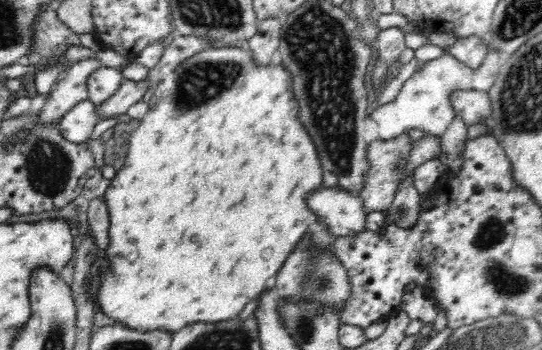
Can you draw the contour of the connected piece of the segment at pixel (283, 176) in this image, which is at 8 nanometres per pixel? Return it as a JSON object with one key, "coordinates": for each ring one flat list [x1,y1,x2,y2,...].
{"coordinates":[[207,48,192,54,189,58,186,58,179,66,175,67,169,75,165,75,155,86,153,96,149,100,149,110,147,110,145,116,139,119,139,125,132,131,125,161,120,170,115,173,115,176,111,178,109,186,104,191,104,203,107,205,109,228,107,230,107,248,101,256,101,262,99,262,99,268,97,268,97,290,95,290,95,302,97,302,97,308,99,312,102,312,107,318,111,318,115,325,124,326,129,330,136,330,137,332,153,332,153,330,162,330,169,334,175,334,179,332,181,328,189,326,189,324,195,324,195,322,202,322,203,324,215,324,217,322,223,322,225,320,231,320,237,318,237,315,251,302,256,296,265,288,269,288,273,277,277,274,277,271,281,268,281,265,285,262,287,255,293,250,293,247,305,236,307,232,307,226,313,224,316,221,316,216,309,210,309,207,305,204,304,198,309,191,322,187,322,168,317,158,317,153,311,139,305,130,301,128,301,124,297,122,297,108,291,100,291,94,289,94,289,77,286,70,274,64,271,68,261,68,251,64,252,58,250,57,250,51,237,48]]}

